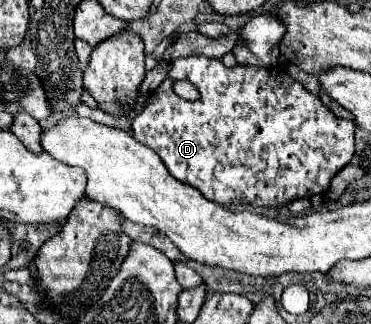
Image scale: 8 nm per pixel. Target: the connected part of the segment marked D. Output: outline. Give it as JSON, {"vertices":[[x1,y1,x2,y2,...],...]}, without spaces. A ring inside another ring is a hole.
{"vertices":[[182,57,170,63,170,71,168,77,150,93,148,105,146,109,134,117,132,121,132,135,146,147,150,147,152,151,156,151,160,155,160,159,164,161,166,169,172,173,172,177,176,177,178,181,184,181,186,185,196,187,200,193,204,193,206,199,220,203,224,207,230,205,252,205,252,207,286,207,288,203,296,201,296,199,304,199,304,197,312,197,312,195,320,195,326,193,330,189,330,181,338,175,338,171,342,167,346,167,352,157,354,157,354,123,346,121,346,119,338,119,334,117,332,111,328,111,318,95,308,93,298,81,294,81,284,67,272,67,272,69,258,69,258,67,244,67,244,65,236,65,236,67,224,67,224,63,220,59,208,59,208,57],[184,79,184,81,192,81,192,85,198,87,200,91,200,99,198,101,186,101,182,97,178,97,172,89,174,81]]}

